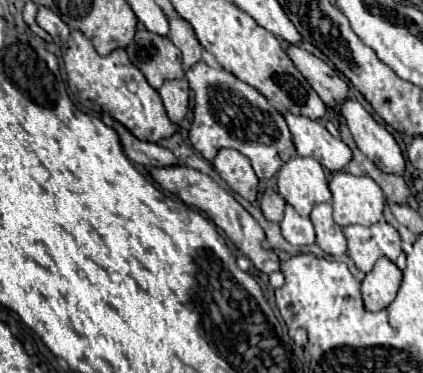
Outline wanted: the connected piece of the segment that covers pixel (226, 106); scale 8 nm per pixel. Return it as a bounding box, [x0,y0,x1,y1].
[185,62,295,178]

